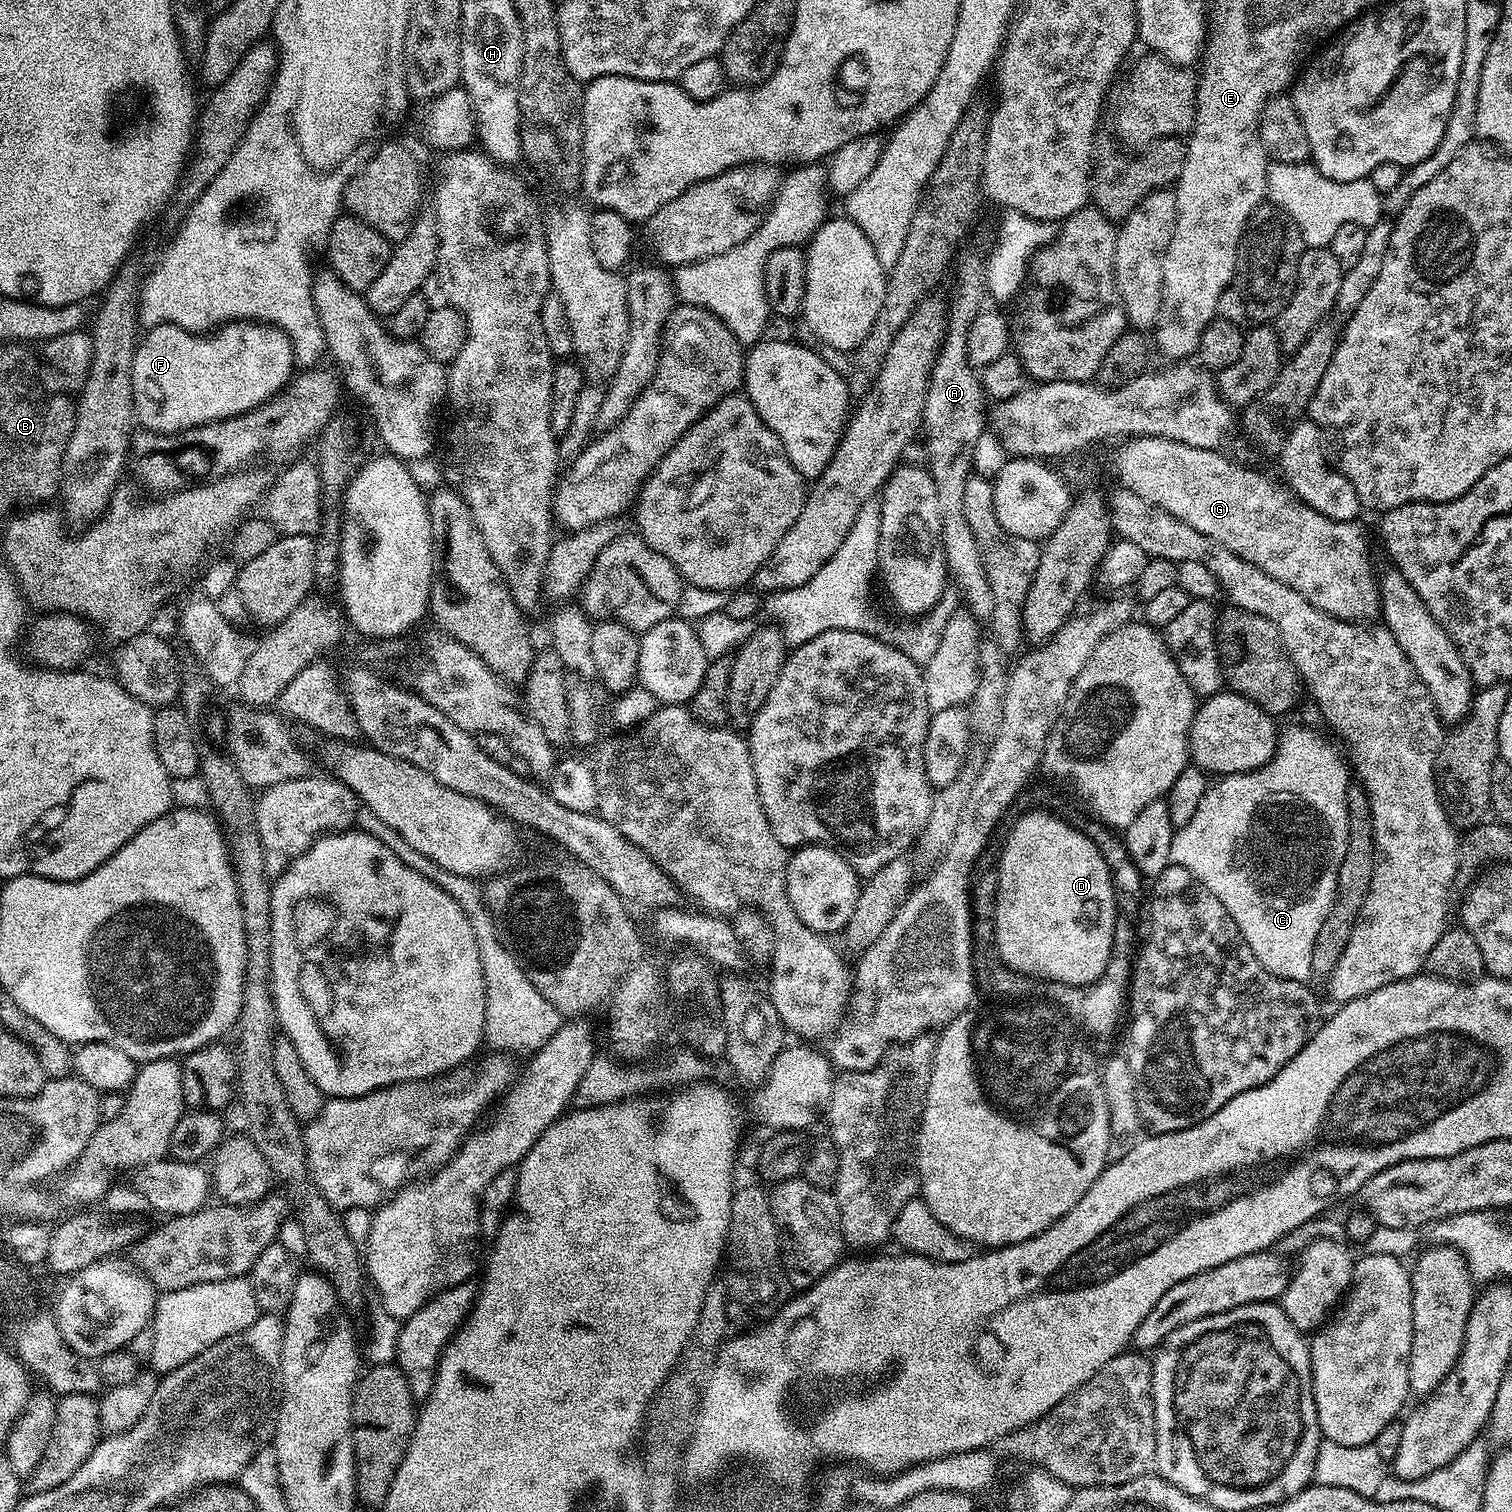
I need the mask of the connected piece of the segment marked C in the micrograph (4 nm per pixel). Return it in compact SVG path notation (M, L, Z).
M1295 726L1279 733L1276 742L1276 752L1272 755L1272 760L1266 762L1261 768L1256 768L1252 772L1232 772L1228 776L1219 777L1207 790L1198 802L1198 811L1194 818L1186 826L1176 829L1172 839L1172 863L1190 870L1222 906L1234 918L1242 938L1254 950L1254 958L1266 966L1276 976L1281 976L1287 980L1299 980L1308 982L1313 979L1312 975L1312 955L1314 954L1314 938L1318 938L1318 929L1322 927L1322 922L1330 910L1330 906L1336 897L1336 883L1338 882L1338 866L1342 866L1342 858L1346 854L1346 834L1348 833L1348 815L1346 814L1346 794L1350 783L1350 768L1345 757L1340 756L1319 736L1315 727Z

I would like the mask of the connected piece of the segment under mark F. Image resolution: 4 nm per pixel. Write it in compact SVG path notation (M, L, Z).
M234 320L230 324L222 324L219 328L207 333L187 332L173 324L160 324L156 328L147 329L139 337L136 353L133 358L133 406L135 419L141 429L150 432L185 432L187 428L197 428L199 424L213 424L215 420L229 420L231 416L240 416L244 412L260 407L267 400L271 400L277 392L287 385L294 375L294 353L290 338L281 328L272 324L262 324L250 320Z

